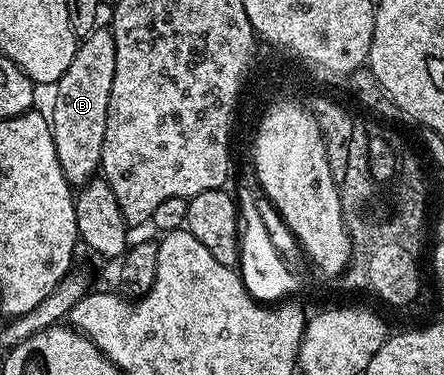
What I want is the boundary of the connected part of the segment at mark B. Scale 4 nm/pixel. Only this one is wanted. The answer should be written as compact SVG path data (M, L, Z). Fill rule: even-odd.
M99 25L91 35L79 42L76 53L72 57L72 65L60 77L54 91L54 108L48 111L50 132L56 145L56 157L60 161L60 169L64 169L64 177L71 188L81 189L99 174L104 153L104 129L108 125L108 101L112 97L112 77L116 77L116 41L113 30L109 26Z

